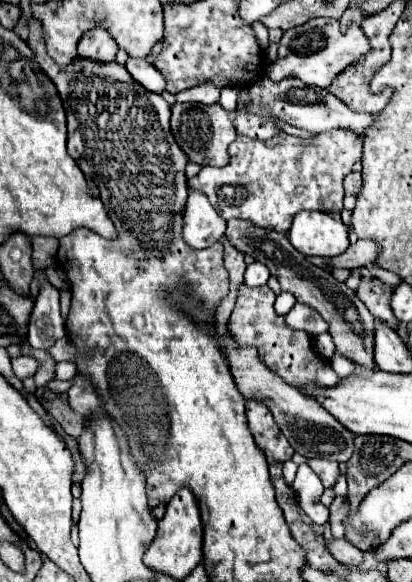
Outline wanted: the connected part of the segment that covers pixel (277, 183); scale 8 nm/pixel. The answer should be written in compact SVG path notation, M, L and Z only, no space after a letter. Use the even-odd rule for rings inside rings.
M280 130L264 142L238 135L230 146L234 146L234 154L224 168L204 166L198 176L188 180L188 186L204 192L222 218L244 218L276 232L286 232L300 210L342 212L342 180L362 158L362 138L346 130L314 138L298 138ZM268 142L272 142L270 152Z

